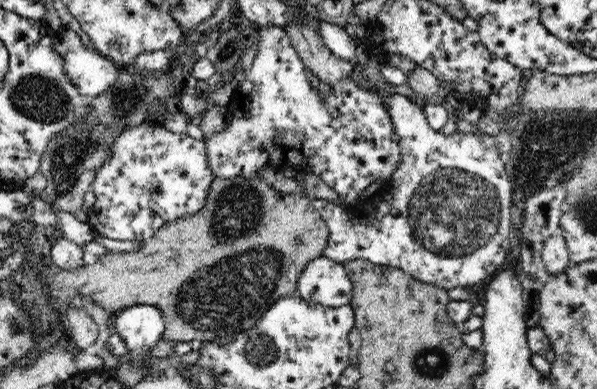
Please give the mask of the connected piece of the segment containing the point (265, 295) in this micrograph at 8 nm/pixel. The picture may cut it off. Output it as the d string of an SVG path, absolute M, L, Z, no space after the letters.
M264 171L260 176L256 176L254 180L246 180L241 176L238 176L238 178L226 178L226 180L223 178L213 178L210 191L208 192L208 196L206 196L206 206L200 212L196 212L192 216L188 214L188 216L184 216L180 220L174 220L174 222L166 222L163 228L158 230L152 239L142 241L139 250L131 252L110 251L100 256L100 258L96 258L94 264L85 263L82 268L78 268L74 272L62 270L51 263L44 263L41 276L43 278L43 288L50 289L48 300L60 308L59 314L65 312L65 308L72 302L79 303L80 305L79 298L81 296L91 298L96 304L103 306L107 312L119 311L129 306L139 305L140 303L157 306L158 310L163 314L163 319L166 320L168 338L174 342L180 341L198 344L215 338L230 338L237 333L248 330L252 325L255 325L257 318L260 318L260 315L264 314L278 298L283 296L299 296L297 293L297 280L309 262L324 255L326 242L331 238L331 232L328 231L327 222L324 222L320 213L316 212L316 209L312 205L312 200L308 200L303 195L303 192L300 192L300 194L281 194L280 192L276 192L266 182L266 179L263 178L263 174Z

